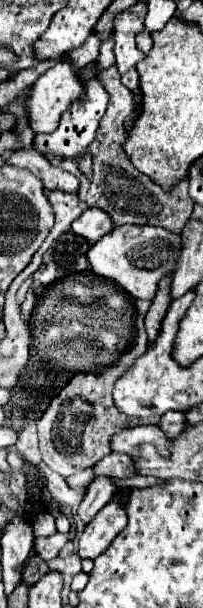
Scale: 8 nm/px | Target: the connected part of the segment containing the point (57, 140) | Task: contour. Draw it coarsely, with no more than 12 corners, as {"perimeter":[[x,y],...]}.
{"perimeter":[[101,80],[85,82],[59,128],[37,134],[49,160],[77,158],[93,142],[109,94]]}

